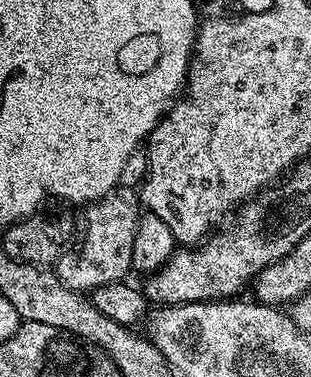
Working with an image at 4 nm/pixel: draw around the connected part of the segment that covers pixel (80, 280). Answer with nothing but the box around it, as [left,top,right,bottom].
[54,187,142,294]

